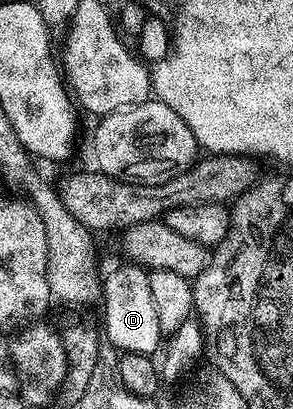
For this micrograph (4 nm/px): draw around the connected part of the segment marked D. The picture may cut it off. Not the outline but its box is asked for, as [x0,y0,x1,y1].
[100,264,164,354]

